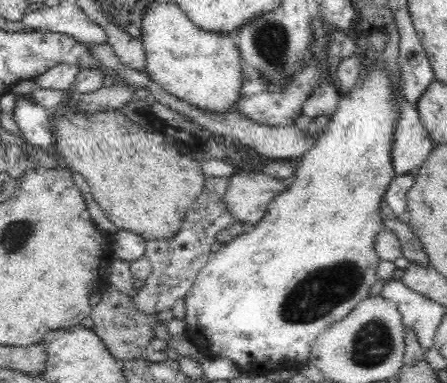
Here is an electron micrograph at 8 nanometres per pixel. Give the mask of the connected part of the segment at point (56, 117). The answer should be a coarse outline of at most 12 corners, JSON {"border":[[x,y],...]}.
{"border":[[118,110],[51,114],[63,165],[118,230],[177,234],[200,161]]}

